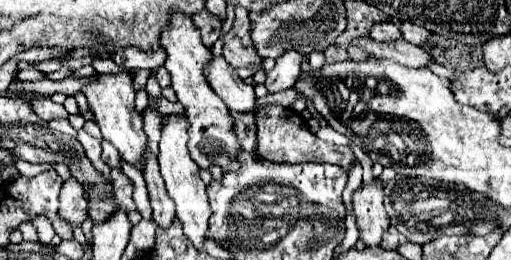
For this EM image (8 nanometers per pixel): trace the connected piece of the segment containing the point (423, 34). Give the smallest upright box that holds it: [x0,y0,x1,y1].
[401,21,429,45]

